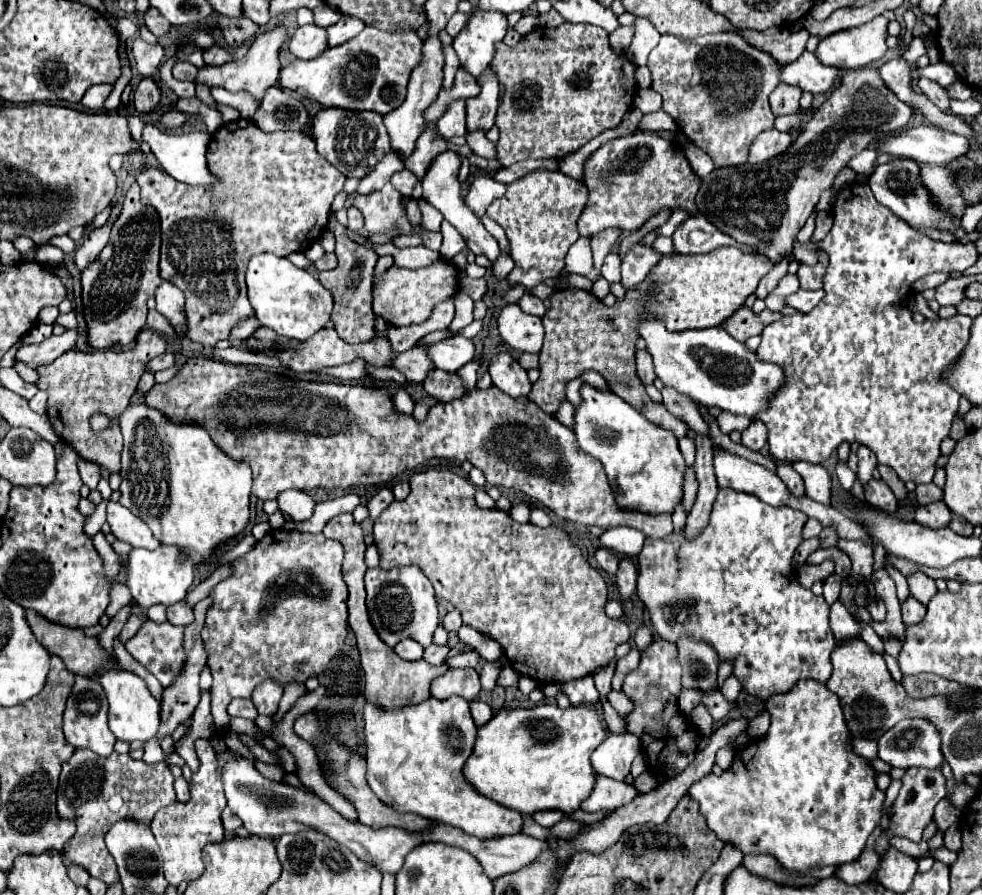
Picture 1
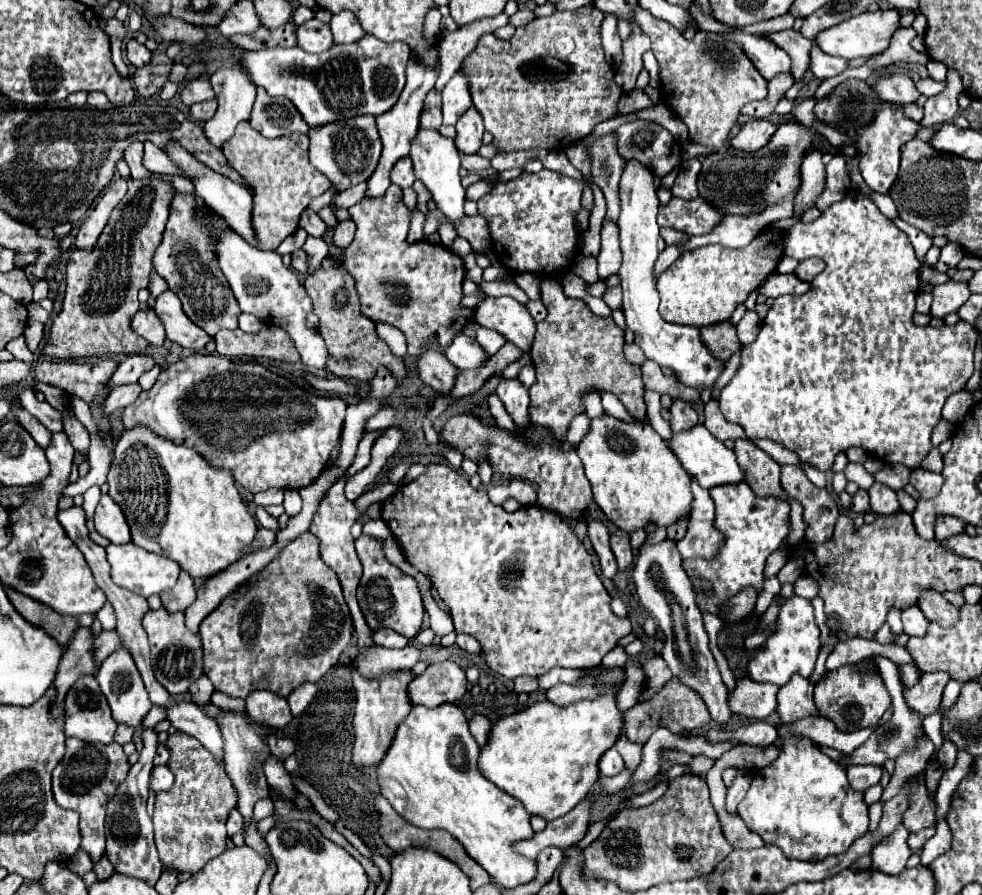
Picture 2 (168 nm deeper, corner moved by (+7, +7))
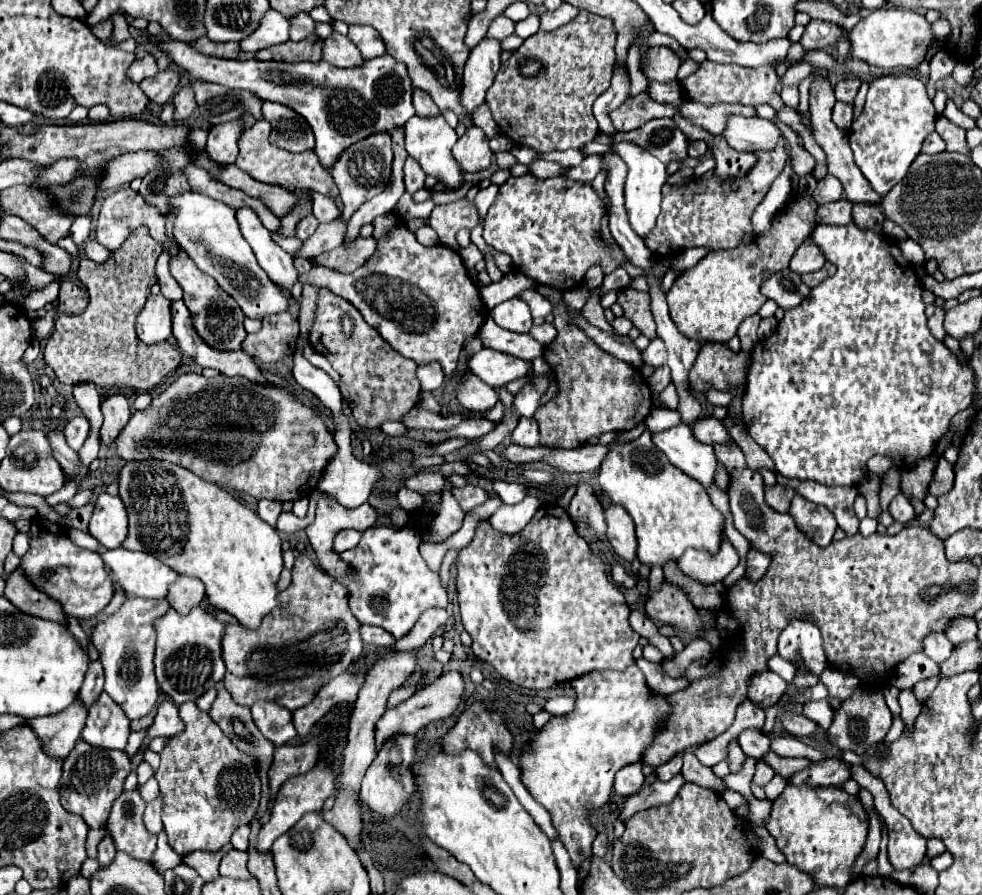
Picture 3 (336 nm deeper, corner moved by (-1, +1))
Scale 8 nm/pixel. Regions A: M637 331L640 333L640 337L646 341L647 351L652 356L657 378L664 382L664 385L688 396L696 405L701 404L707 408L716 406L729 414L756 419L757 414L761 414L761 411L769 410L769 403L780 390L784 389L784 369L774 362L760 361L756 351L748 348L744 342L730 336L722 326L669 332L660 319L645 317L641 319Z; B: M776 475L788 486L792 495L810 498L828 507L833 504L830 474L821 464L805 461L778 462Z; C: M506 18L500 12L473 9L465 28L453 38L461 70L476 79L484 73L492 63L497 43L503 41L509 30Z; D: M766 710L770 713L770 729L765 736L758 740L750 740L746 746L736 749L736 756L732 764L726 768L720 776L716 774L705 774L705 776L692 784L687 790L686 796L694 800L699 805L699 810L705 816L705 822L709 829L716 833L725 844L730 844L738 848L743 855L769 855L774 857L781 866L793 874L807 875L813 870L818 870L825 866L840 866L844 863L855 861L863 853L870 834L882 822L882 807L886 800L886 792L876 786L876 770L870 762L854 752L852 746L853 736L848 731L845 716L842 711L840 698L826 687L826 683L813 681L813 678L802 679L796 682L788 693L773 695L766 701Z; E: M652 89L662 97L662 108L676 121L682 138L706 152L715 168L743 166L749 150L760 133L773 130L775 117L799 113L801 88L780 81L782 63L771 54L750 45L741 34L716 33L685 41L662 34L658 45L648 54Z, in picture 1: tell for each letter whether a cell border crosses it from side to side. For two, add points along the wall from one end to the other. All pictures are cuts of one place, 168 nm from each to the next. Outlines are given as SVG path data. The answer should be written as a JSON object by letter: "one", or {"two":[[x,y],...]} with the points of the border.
{"A":"one","B":{"two":[[792,462],[793,469],[803,479],[804,496]]},"C":"one","D":"one","E":{"two":[[781,82],[772,90],[768,97],[768,104],[774,117]]}}

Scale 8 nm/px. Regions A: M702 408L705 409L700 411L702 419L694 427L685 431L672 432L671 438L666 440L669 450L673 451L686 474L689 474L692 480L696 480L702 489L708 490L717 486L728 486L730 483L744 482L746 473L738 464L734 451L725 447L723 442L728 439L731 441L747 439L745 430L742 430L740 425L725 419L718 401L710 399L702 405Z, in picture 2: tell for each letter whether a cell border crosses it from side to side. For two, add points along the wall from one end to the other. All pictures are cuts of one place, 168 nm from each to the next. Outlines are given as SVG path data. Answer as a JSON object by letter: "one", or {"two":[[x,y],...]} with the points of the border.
{"A":{"two":[[701,421],[711,433],[722,442]]}}

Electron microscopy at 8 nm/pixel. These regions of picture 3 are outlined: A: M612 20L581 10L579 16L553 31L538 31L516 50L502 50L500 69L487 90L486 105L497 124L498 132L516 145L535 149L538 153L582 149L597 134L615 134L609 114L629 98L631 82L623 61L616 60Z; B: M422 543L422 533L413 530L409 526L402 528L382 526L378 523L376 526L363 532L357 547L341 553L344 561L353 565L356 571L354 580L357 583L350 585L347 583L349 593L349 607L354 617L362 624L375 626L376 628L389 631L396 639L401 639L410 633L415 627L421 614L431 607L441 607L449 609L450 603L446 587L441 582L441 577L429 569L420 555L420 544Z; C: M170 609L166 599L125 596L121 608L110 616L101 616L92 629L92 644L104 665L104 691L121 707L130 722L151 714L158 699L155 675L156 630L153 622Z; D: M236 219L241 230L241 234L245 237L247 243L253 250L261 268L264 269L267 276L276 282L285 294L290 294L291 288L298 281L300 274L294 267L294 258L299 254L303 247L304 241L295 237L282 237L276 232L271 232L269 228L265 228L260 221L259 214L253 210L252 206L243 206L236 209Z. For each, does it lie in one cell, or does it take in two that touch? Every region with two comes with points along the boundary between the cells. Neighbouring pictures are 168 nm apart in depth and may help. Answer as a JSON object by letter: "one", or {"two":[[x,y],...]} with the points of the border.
{"A":{"two":[[615,59],[608,87],[592,104],[592,112],[600,131]]},"B":"one","C":"one","D":{"two":[[272,232],[271,237],[294,257]]}}

